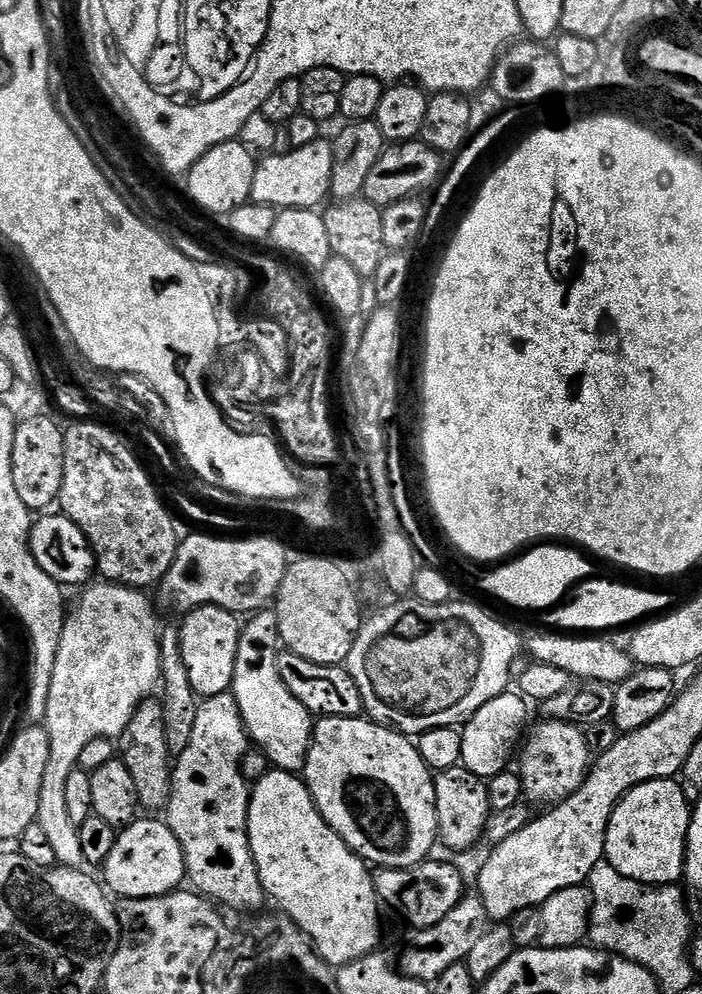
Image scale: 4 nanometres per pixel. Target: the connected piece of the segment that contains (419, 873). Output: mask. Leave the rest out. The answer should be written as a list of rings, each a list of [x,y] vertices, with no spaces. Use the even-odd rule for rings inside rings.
[[[429,858],[409,868],[375,869],[372,885],[376,887],[376,898],[400,920],[409,924],[409,929],[432,928],[449,913],[465,893],[464,876],[452,864],[444,860]]]

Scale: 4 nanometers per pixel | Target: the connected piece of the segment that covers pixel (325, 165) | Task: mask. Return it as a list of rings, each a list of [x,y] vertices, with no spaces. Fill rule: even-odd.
[[[324,138],[310,142],[310,146],[293,148],[292,151],[281,156],[268,154],[265,160],[261,159],[256,165],[251,203],[269,204],[277,210],[319,209],[329,199],[332,191],[333,170],[334,150],[331,143]]]

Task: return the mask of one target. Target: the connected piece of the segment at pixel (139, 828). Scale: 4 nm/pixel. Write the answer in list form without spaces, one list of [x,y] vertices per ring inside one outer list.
[[[136,818],[132,820],[117,835],[114,842],[114,848],[110,851],[109,857],[106,858],[102,865],[103,883],[106,885],[109,893],[126,900],[137,900],[138,898],[154,898],[155,896],[165,896],[168,892],[175,892],[185,883],[186,873],[184,866],[183,847],[179,844],[178,838],[175,837],[167,822],[160,818]]]

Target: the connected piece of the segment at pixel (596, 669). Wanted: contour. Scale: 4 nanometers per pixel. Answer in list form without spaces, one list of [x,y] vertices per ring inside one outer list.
[[[536,630],[532,637],[527,637],[526,652],[533,661],[546,666],[558,666],[566,670],[570,678],[577,681],[593,680],[617,685],[630,678],[634,671],[634,661],[623,647],[612,640],[604,640],[600,634],[561,634],[556,630]]]

